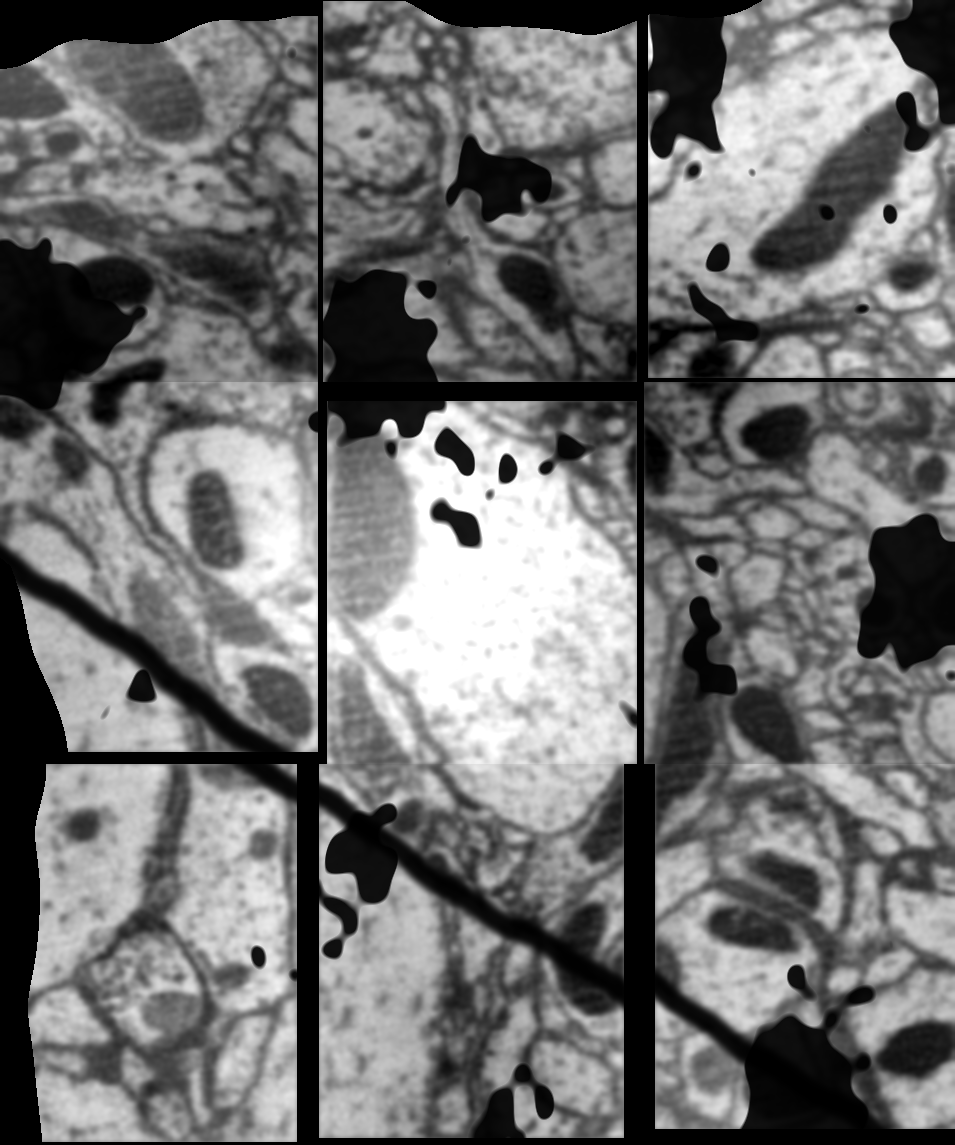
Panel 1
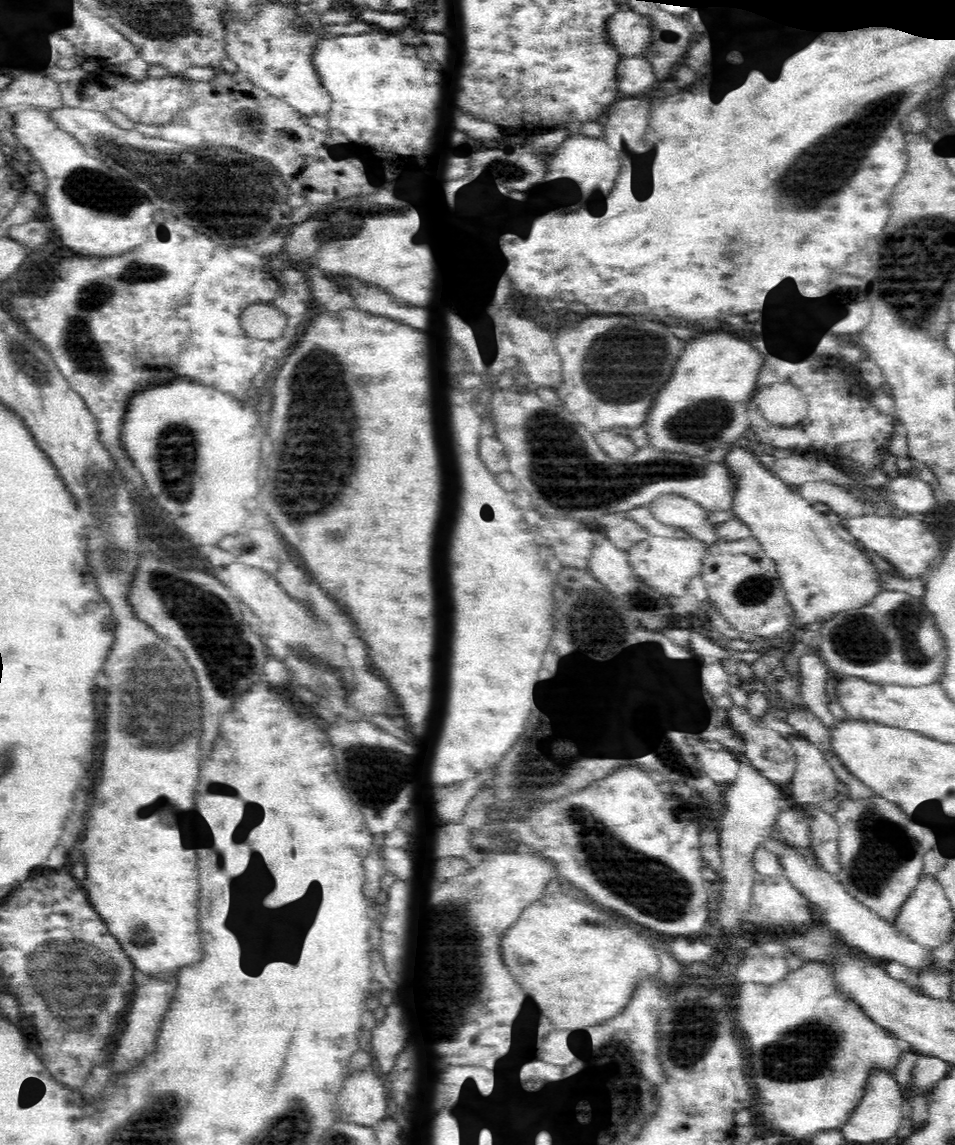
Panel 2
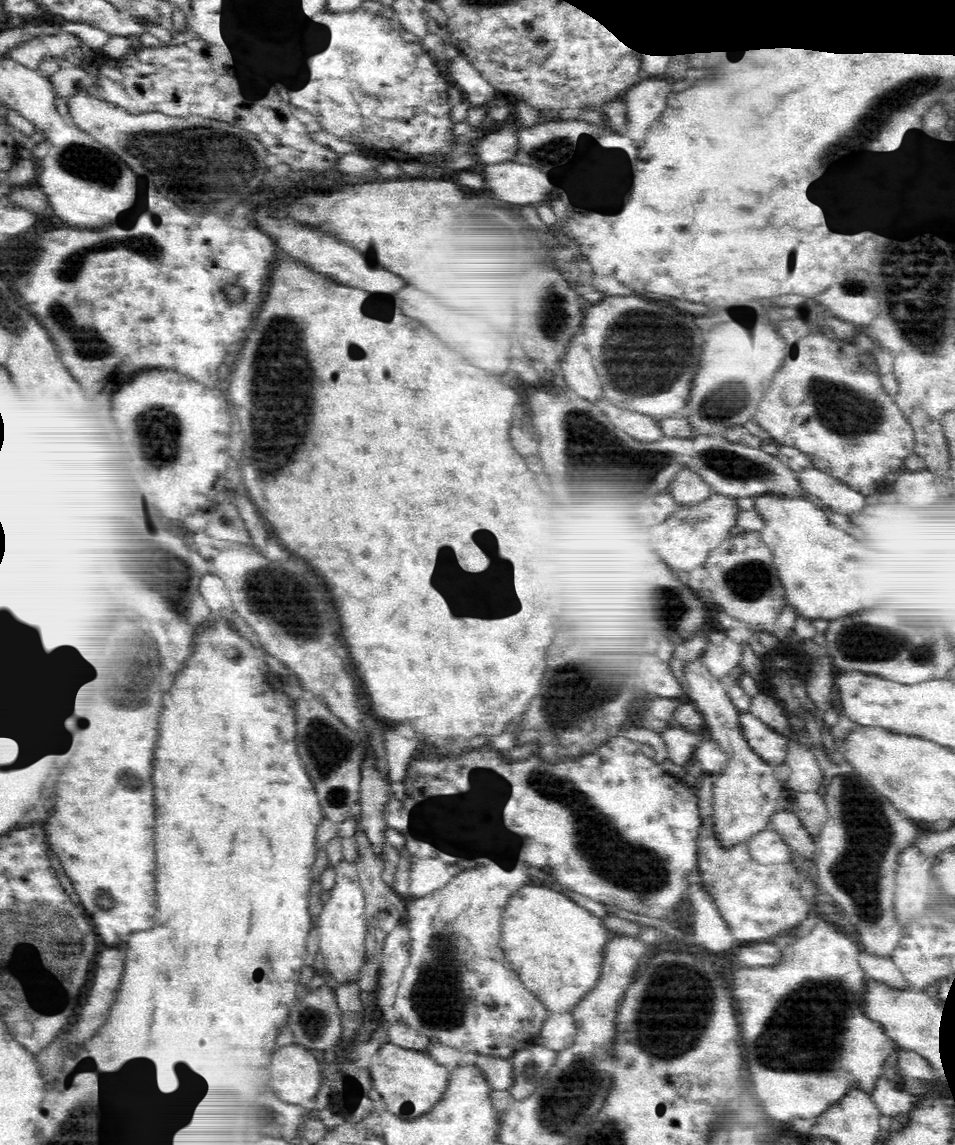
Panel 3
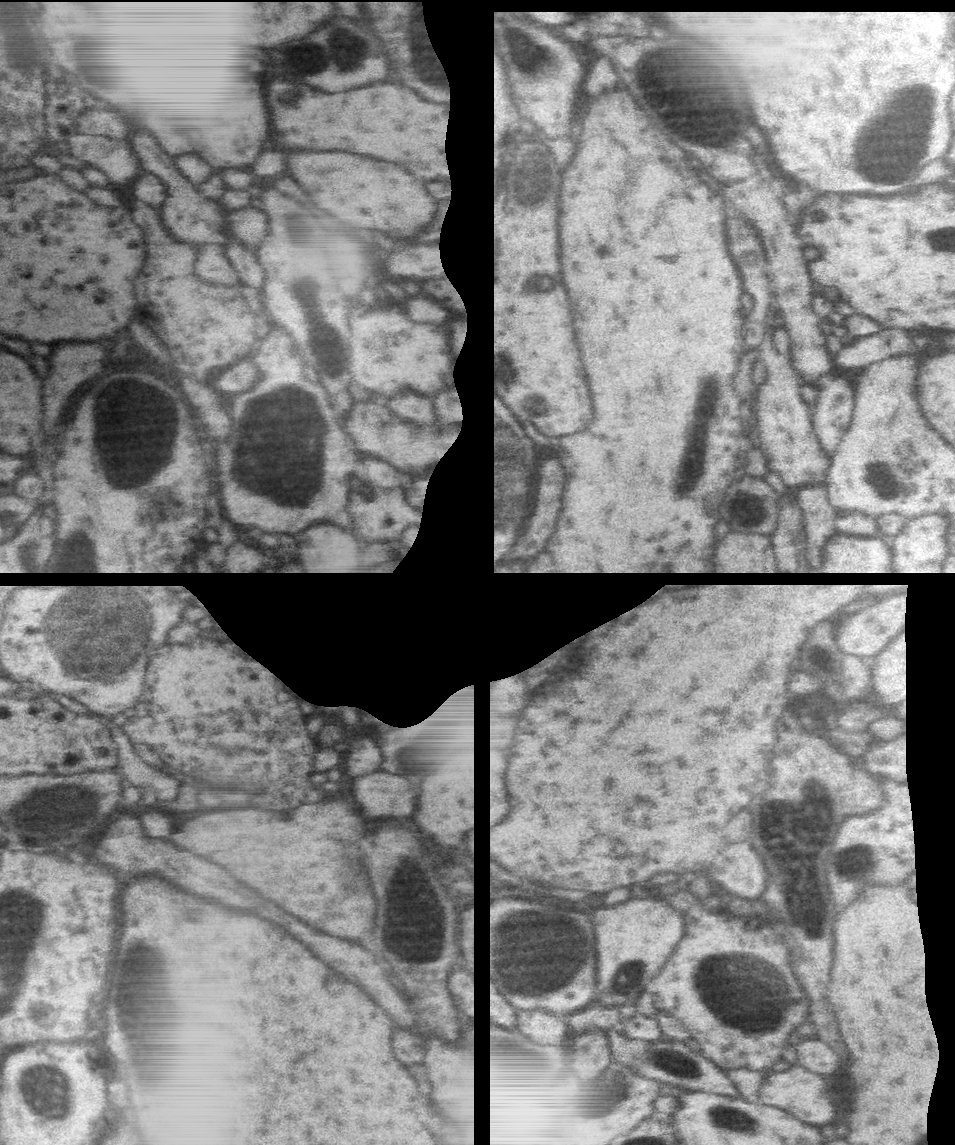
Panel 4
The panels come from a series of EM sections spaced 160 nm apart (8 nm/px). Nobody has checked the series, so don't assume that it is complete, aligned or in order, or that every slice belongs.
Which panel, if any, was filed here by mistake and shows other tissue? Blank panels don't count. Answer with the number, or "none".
none

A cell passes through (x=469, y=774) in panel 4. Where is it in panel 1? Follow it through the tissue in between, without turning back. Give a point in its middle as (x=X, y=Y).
(x=627, y=172)

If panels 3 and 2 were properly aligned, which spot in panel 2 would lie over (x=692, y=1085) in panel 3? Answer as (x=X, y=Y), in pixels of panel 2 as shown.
(x=714, y=1100)

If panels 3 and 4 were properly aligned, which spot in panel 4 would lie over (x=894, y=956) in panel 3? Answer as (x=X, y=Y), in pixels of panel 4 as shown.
(x=346, y=364)

